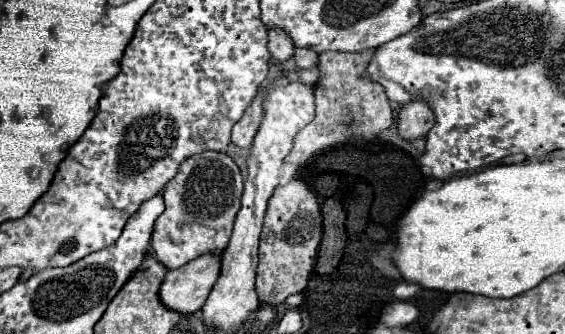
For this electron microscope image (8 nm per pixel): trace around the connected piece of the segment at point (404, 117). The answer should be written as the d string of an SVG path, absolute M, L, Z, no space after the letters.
M413 100L399 112L397 134L405 140L423 138L435 124L435 114L425 100Z

